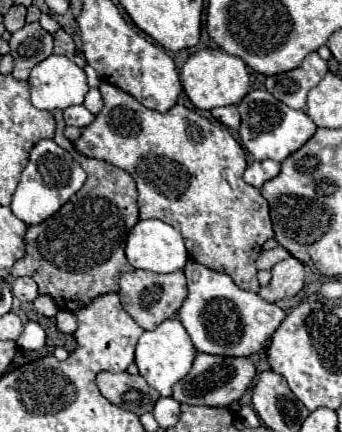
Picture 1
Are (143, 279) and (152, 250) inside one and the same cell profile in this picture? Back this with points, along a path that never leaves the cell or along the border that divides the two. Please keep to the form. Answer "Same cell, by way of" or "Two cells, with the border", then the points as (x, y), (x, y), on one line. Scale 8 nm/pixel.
Two cells, with the border (134, 269), (151, 270), (151, 272), (158, 272), (159, 274), (170, 274), (171, 272), (177, 272), (177, 270), (182, 270)

